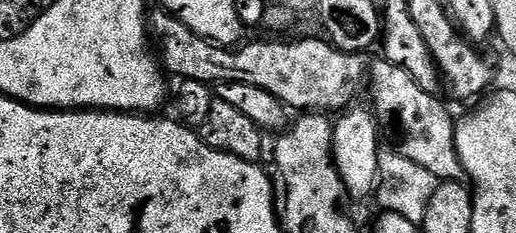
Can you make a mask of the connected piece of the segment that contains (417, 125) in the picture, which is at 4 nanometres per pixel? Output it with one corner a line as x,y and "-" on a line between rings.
378,58
370,70
371,84
377,88
375,115
378,125
389,131
392,147
407,159
414,160
439,182
461,182
466,179
462,162
454,146
454,117
438,95
421,89
405,70
384,58

